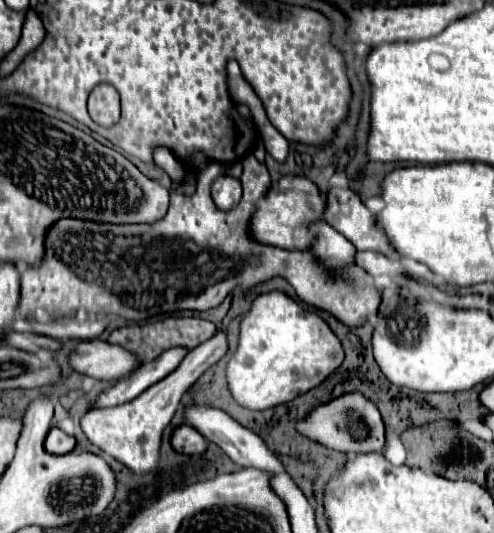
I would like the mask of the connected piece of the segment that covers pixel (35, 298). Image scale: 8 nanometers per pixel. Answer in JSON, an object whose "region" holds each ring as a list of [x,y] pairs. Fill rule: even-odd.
{"region":[[[253,153],[242,159],[243,173],[241,203],[231,211],[219,211],[211,199],[211,183],[219,177],[221,167],[217,163],[209,163],[197,177],[197,191],[187,197],[183,193],[171,195],[171,205],[167,215],[151,225],[109,225],[109,223],[93,223],[79,219],[61,219],[57,221],[45,239],[47,255],[45,265],[39,271],[31,271],[23,281],[21,291],[21,313],[23,317],[33,317],[35,309],[45,309],[49,315],[71,317],[79,309],[85,309],[89,315],[105,313],[105,315],[121,315],[129,321],[145,321],[155,315],[175,313],[175,311],[209,311],[223,303],[223,299],[235,289],[241,287],[249,291],[251,287],[265,283],[273,277],[283,277],[297,291],[299,299],[333,313],[337,319],[347,323],[349,327],[357,327],[369,319],[369,315],[377,315],[379,309],[379,293],[371,277],[365,271],[355,269],[355,287],[343,285],[341,281],[325,281],[319,273],[319,265],[307,257],[303,251],[287,251],[271,245],[263,245],[247,233],[247,225],[251,221],[251,213],[255,213],[255,205],[259,205],[259,197],[269,189],[269,173],[267,167],[261,165]],[[75,261],[83,261],[83,277],[77,275],[79,265]]]}

